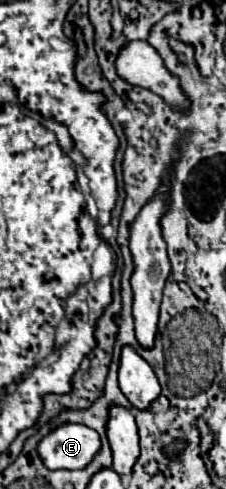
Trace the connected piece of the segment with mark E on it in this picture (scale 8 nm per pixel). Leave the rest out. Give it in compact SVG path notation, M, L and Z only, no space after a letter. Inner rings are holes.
M65 423L51 431L37 447L49 469L85 469L101 449L101 437L85 425Z

